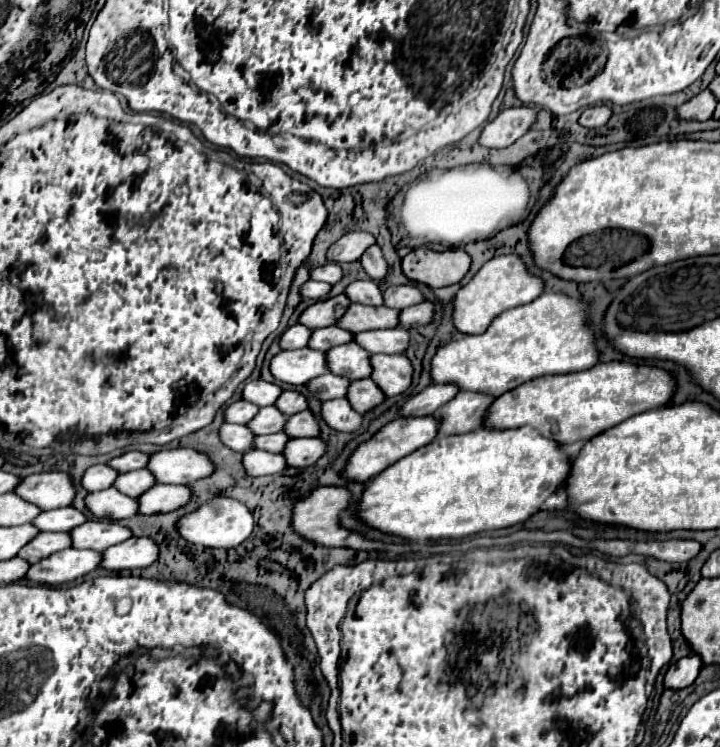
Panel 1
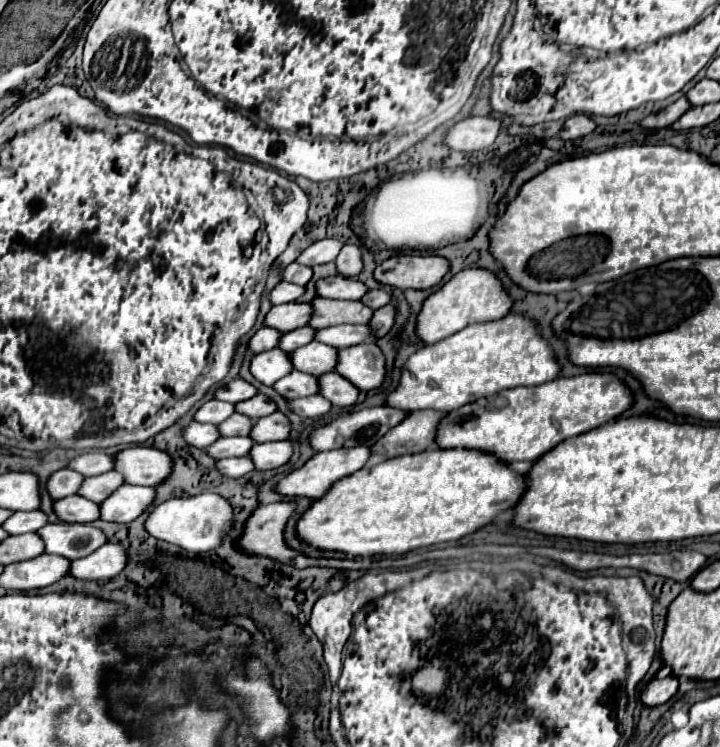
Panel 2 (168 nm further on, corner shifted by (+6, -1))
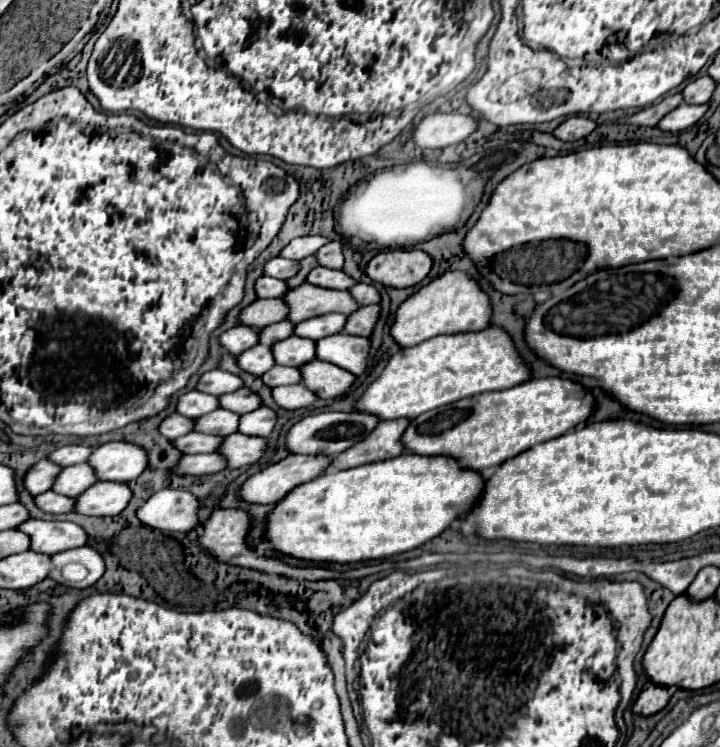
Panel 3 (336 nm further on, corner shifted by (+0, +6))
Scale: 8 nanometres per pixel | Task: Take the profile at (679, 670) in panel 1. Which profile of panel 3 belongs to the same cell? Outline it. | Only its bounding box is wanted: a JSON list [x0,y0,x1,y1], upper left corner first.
[633,681,671,715]

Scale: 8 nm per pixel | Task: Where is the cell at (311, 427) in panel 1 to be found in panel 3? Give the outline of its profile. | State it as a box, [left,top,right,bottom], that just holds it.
[239,407,277,437]

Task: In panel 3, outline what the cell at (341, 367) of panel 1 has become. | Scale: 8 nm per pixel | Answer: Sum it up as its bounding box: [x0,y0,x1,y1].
[273,335,317,367]

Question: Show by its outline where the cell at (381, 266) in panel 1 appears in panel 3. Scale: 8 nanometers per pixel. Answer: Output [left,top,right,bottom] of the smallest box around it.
[315,241,345,269]

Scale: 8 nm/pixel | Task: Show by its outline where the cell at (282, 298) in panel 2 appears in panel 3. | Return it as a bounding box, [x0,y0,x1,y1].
[255,275,289,297]

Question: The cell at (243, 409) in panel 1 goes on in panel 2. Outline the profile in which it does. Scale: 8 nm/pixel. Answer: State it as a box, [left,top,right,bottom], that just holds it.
[195,400,235,424]

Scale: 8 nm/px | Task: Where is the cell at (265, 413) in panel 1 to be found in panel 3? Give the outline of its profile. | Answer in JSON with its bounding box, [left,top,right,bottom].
[195,409,239,435]

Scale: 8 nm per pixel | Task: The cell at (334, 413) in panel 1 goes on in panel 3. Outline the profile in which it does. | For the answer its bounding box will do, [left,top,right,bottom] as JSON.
[273,383,317,409]

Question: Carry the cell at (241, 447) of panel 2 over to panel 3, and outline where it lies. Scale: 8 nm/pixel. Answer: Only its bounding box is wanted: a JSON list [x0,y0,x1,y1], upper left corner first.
[173,431,223,453]

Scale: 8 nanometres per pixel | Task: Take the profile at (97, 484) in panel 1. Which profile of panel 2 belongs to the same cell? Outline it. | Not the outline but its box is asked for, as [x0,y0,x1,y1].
[45,468,83,500]

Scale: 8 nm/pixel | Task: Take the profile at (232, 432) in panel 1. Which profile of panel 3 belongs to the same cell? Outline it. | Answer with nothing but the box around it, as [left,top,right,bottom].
[159,413,195,439]

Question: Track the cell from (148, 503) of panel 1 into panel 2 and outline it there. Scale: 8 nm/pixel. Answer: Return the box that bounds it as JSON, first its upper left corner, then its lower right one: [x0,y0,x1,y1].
[101,484,155,522]

